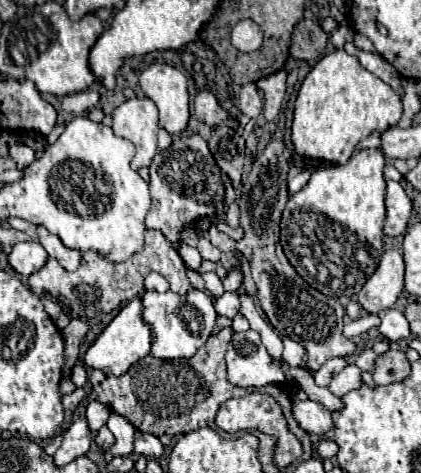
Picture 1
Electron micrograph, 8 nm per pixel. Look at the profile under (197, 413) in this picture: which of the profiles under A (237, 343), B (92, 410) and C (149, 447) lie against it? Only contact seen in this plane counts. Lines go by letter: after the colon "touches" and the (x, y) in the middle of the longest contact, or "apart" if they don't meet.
A: touches (226, 369)
B: touches (100, 403)
C: touches (147, 432)

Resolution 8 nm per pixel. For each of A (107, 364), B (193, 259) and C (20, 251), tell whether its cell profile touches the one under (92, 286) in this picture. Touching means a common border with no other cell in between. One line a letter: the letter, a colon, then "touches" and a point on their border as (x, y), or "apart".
A: touches (132, 298)
B: touches (181, 257)
C: touches (37, 269)

